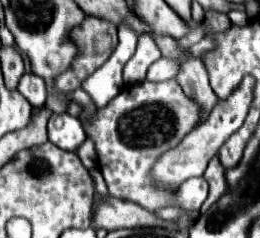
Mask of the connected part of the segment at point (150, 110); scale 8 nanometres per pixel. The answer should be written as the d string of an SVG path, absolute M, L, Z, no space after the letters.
M176 80L166 82L140 82L126 86L104 108L98 108L90 120L84 122L84 132L94 142L98 154L98 168L114 198L130 200L146 210L168 206L168 196L154 190L148 178L152 160L162 152L178 146L178 142L196 126L200 108L190 100Z

